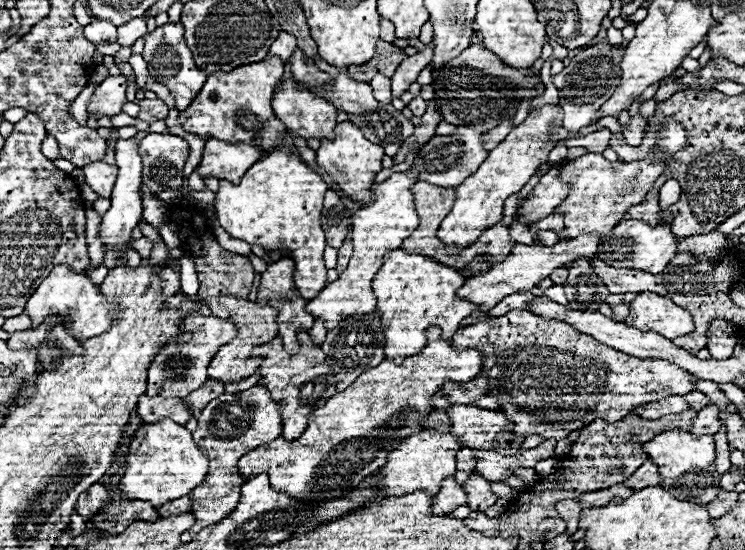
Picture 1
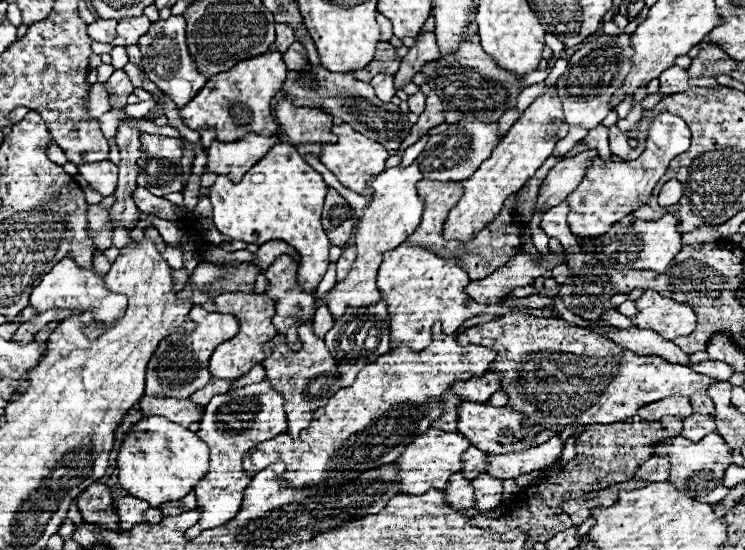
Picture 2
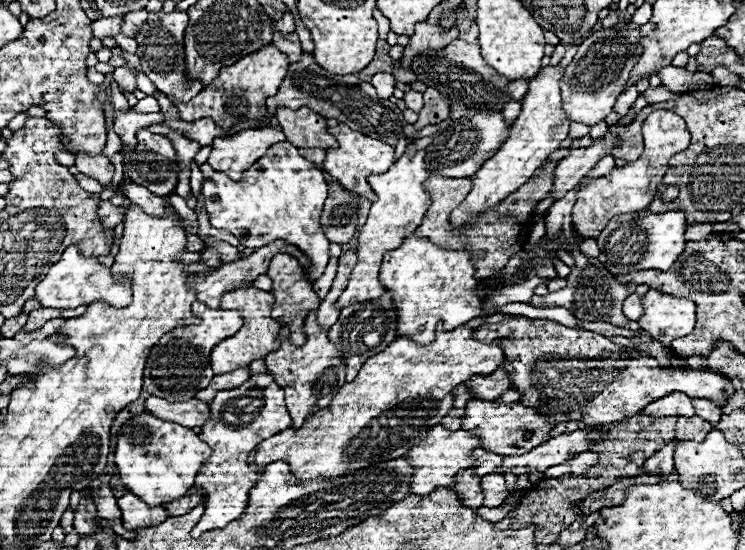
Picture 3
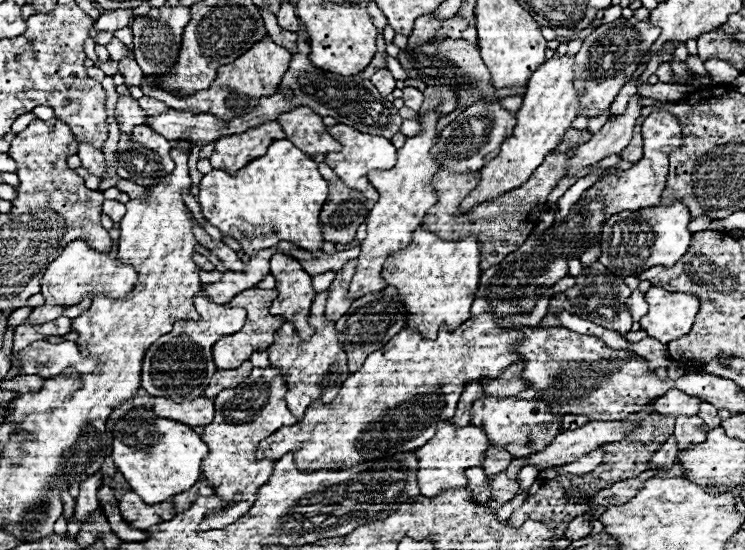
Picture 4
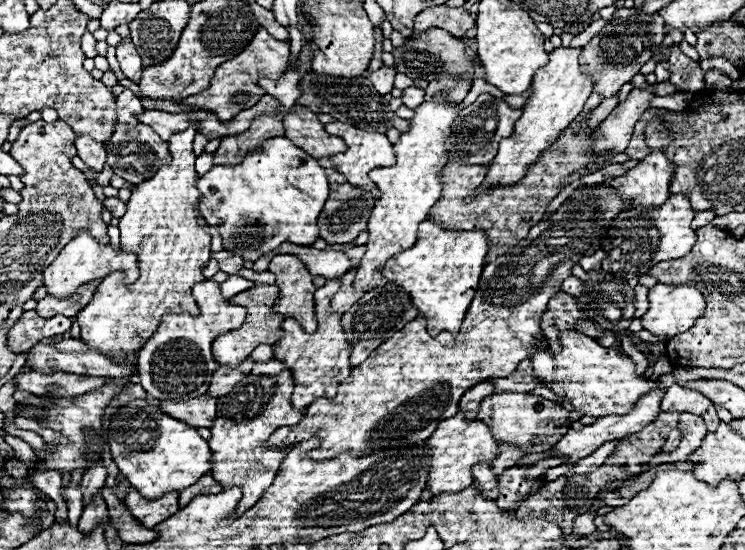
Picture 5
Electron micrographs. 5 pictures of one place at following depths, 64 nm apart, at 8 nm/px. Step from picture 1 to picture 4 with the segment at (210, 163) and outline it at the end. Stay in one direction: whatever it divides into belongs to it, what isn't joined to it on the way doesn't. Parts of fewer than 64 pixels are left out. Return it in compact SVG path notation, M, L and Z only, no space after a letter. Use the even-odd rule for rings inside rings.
M264 122L244 134L222 136L216 140L210 162L214 168L228 168L228 172L236 172L236 168L244 168L252 156L264 156L268 144L278 138L286 138L278 122Z

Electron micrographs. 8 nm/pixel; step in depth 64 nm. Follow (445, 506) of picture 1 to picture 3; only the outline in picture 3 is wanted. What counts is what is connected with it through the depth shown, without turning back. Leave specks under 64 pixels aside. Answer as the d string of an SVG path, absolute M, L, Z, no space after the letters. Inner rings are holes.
M472 468L460 472L460 484L456 484L456 492L460 492L460 498L470 508L480 508L482 502L484 502L484 494L482 494L482 486L480 486L480 476L476 476Z

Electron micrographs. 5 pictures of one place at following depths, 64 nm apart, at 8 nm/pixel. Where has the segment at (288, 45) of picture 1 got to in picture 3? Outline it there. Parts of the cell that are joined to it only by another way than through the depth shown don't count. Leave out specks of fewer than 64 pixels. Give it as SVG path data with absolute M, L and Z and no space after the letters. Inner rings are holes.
M290 10L284 12L284 16L280 20L276 20L276 28L282 32L282 36L286 36L288 32L294 32L296 30L296 16Z

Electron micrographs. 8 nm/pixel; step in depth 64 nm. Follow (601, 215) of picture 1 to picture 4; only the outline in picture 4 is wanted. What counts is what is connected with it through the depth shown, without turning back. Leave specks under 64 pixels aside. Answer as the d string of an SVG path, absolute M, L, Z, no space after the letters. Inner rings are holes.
M652 112L644 124L642 124L642 136L644 136L644 158L636 162L628 170L616 170L612 176L598 180L592 188L588 188L582 198L584 200L594 200L602 198L608 204L608 216L618 214L622 210L640 210L640 208L650 208L660 204L662 192L666 186L666 176L668 176L668 154L672 148L680 148L682 128L676 122L676 118L668 112Z

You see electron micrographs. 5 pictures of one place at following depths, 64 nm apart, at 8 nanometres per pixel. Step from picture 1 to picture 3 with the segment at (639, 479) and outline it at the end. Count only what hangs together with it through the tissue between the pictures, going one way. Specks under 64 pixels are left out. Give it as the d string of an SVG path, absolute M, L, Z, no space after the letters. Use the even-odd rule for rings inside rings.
M674 440L668 442L662 450L658 450L654 456L650 456L650 458L644 462L644 472L654 474L654 476L668 478L668 476L672 474L672 470L674 470L672 456L674 456Z

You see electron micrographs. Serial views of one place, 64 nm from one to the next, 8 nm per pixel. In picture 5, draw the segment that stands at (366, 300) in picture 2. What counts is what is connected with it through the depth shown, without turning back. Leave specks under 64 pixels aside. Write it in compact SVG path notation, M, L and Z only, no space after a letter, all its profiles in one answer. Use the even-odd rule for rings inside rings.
M440 92L430 100L424 100L418 108L414 108L410 128L402 132L400 140L394 144L398 162L394 166L374 168L368 174L370 180L382 190L382 198L376 202L368 220L368 250L358 266L354 288L372 290L376 286L384 286L386 278L382 276L382 268L386 260L396 256L396 252L404 252L416 244L420 222L428 218L430 208L440 198L442 170L450 156L450 152L446 150L446 140L452 134L452 124L458 118L458 112L460 104L450 104L446 92Z

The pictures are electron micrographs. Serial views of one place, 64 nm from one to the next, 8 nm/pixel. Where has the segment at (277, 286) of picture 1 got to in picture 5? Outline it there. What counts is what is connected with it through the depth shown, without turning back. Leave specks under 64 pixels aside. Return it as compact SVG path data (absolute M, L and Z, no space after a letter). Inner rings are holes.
M278 254L272 258L268 270L276 276L276 286L280 288L274 312L284 314L286 318L296 318L306 332L316 332L316 286L312 284L312 274L304 262L292 254Z

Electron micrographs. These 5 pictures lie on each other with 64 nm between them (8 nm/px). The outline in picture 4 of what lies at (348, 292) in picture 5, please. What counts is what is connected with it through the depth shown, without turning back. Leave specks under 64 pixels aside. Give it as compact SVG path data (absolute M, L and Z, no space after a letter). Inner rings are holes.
M350 260L336 274L336 278L332 282L332 290L330 290L328 300L326 300L326 316L328 316L328 320L338 320L352 306L352 300L348 298L348 288L350 288L350 280L352 280L354 272L356 272L356 260Z

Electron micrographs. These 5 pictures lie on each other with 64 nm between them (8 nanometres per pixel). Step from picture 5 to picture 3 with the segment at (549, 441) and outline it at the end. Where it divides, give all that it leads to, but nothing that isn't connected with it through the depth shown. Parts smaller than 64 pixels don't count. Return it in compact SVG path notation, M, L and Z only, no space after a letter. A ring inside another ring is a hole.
M478 398L466 404L466 416L462 424L462 428L468 428L470 432L476 432L480 434L480 438L484 438L484 450L504 456L520 456L544 444L554 426L556 424L550 424L548 418L540 414L538 408L528 408L520 402L500 404L494 400L478 400Z

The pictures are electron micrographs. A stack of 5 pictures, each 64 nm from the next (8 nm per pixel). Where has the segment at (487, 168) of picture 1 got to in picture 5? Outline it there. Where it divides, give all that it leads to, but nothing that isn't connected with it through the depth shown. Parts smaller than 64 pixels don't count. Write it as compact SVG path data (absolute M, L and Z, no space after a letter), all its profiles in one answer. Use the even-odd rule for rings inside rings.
M558 46L550 52L548 64L540 68L540 72L536 72L536 80L532 82L532 98L524 106L524 114L516 122L514 134L500 142L498 154L490 162L482 190L490 188L492 184L516 184L518 180L522 180L528 164L534 164L540 152L548 148L552 140L556 140L556 134L560 134L582 112L596 80L592 78L592 74L582 70L580 56L582 48L574 46Z

